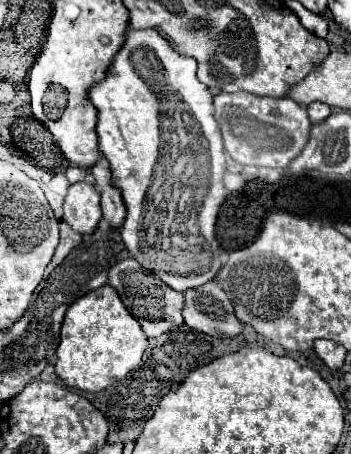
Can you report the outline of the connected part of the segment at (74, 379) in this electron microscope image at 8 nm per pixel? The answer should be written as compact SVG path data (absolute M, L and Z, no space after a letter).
M103 285L79 297L67 309L61 327L61 343L57 347L55 373L69 387L97 393L133 371L141 363L145 349L147 337L139 323L135 323L135 317L123 307L117 291L111 285Z

